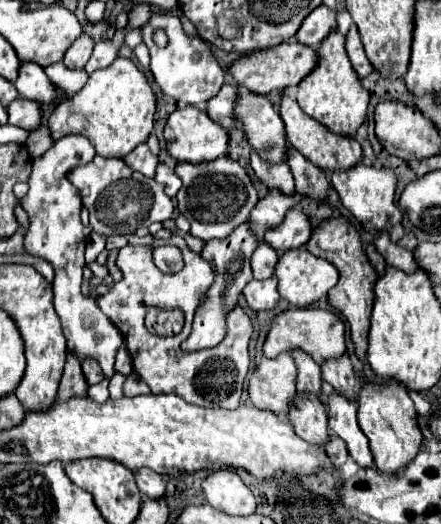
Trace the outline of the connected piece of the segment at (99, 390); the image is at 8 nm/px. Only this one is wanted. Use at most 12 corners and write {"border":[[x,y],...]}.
{"border":[[108,378],[88,386],[88,396],[96,402],[108,398]]}

